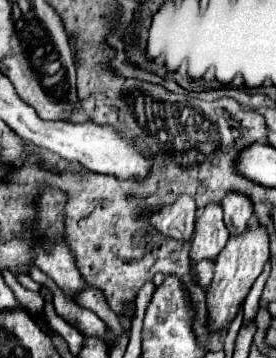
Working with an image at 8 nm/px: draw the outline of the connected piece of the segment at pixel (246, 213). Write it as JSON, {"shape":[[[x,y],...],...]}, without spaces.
{"shape":[[[227,192],[221,206],[225,212],[225,224],[231,234],[239,234],[249,226],[253,202],[247,200],[247,196],[241,196],[241,192]]]}

